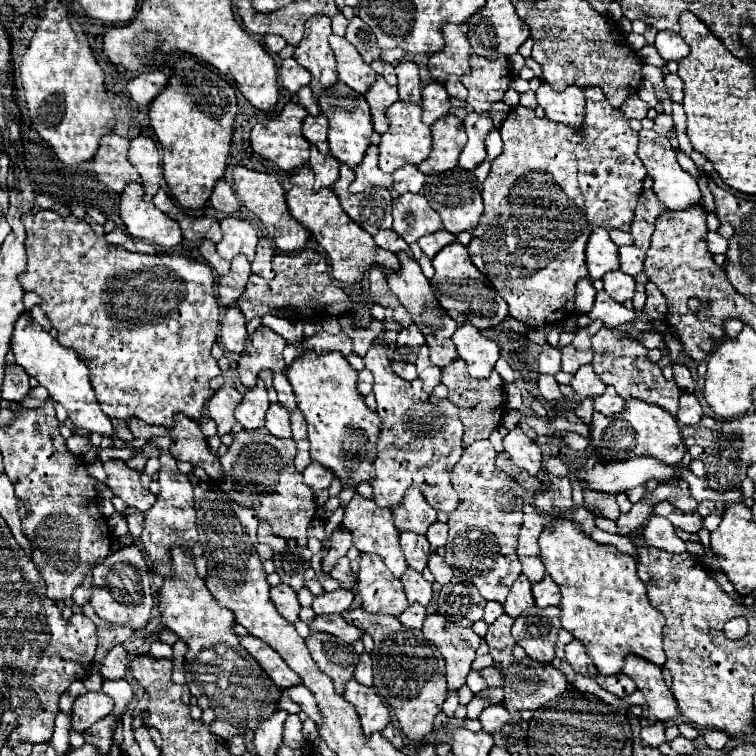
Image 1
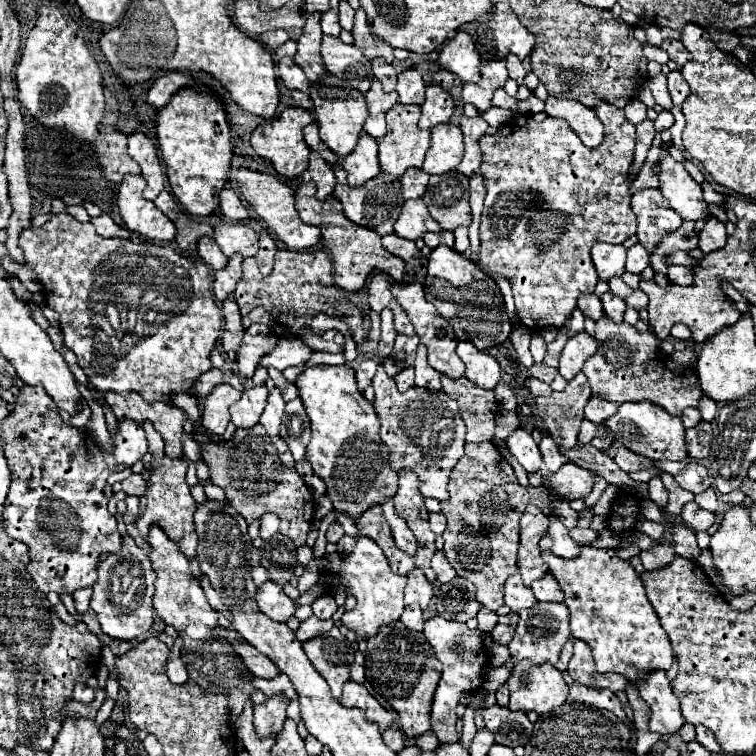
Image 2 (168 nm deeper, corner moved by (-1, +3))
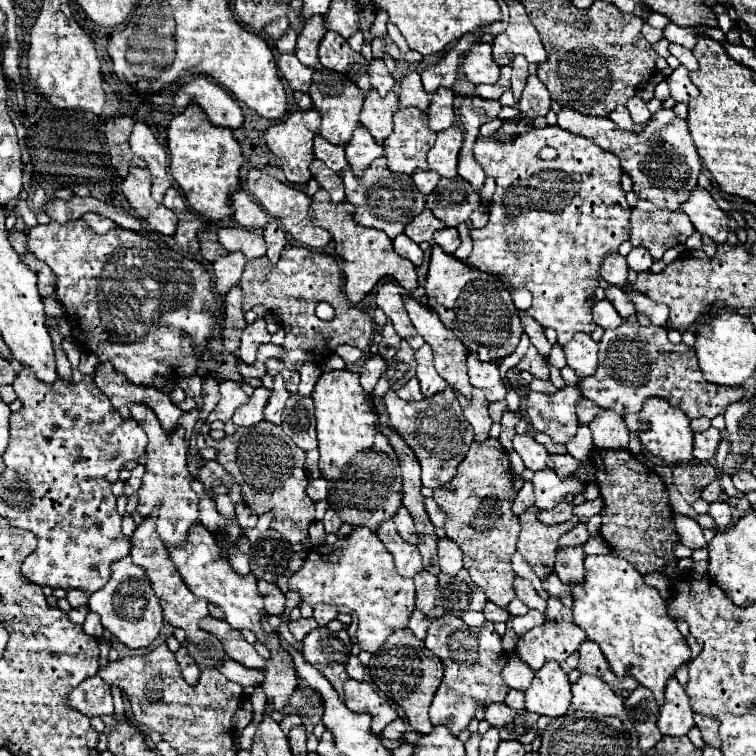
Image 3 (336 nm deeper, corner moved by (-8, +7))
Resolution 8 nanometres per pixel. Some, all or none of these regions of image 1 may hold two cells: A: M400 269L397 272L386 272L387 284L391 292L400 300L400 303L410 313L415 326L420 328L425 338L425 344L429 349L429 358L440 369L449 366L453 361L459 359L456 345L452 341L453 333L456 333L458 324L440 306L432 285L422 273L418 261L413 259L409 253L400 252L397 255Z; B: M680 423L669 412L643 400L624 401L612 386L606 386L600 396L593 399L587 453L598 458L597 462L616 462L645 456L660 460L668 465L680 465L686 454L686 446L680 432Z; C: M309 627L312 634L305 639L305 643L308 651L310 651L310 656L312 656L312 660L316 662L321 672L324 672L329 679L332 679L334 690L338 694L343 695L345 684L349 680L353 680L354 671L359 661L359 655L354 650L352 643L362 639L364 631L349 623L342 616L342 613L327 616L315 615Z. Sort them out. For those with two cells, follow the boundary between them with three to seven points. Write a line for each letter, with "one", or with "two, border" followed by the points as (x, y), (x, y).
A: one
B: two, border (625, 401), (623, 408), (618, 413), (612, 415), (593, 411)
C: two, border (312, 633), (314, 631), (331, 633), (351, 644)

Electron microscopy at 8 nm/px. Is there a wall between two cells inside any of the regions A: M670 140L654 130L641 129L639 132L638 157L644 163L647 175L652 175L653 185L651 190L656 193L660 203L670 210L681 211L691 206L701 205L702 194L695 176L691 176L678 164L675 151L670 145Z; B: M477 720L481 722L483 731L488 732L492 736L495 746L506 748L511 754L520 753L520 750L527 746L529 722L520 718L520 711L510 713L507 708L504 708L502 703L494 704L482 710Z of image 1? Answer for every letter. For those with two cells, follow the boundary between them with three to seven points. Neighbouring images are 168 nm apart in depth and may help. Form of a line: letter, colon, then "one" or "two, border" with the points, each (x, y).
A: one
B: one

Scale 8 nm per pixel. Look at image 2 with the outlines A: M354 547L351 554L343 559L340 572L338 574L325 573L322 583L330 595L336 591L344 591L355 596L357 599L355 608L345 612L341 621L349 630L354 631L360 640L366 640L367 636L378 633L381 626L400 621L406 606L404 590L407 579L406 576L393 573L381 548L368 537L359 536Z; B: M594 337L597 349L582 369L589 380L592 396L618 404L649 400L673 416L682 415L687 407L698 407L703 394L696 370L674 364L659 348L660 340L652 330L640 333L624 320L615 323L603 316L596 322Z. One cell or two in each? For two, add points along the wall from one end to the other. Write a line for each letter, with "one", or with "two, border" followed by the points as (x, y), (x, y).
A: one
B: one

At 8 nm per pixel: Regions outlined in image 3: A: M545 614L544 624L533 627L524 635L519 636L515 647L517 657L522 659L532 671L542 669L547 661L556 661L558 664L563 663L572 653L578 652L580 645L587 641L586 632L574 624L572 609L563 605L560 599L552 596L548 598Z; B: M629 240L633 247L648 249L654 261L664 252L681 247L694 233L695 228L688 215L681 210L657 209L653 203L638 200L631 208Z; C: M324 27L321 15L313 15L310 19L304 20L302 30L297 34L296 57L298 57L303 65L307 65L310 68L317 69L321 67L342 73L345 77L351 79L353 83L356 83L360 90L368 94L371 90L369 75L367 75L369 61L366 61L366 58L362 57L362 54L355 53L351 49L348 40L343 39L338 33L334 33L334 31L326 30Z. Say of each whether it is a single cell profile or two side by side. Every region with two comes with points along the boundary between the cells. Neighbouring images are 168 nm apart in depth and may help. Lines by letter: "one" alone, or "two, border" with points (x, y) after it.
A: one
B: one
C: two, border (326, 30), (320, 38), (316, 50), (320, 66)

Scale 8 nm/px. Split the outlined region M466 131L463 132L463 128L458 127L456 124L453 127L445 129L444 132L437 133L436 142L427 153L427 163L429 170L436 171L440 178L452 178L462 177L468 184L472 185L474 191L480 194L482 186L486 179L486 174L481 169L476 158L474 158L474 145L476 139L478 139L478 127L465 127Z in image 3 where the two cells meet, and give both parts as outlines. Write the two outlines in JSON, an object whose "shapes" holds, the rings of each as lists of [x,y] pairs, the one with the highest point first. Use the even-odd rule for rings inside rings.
{"shapes":[[[[456,124],[437,133],[436,142],[427,153],[429,170],[436,171],[440,178],[457,176],[457,162],[464,142],[463,128]]],[[[465,127],[464,142],[462,148],[460,148],[459,159],[457,162],[457,176],[462,177],[468,184],[472,185],[474,191],[480,194],[482,186],[486,179],[486,174],[481,169],[476,158],[474,158],[474,145],[476,139],[478,139],[478,127]]]]}

